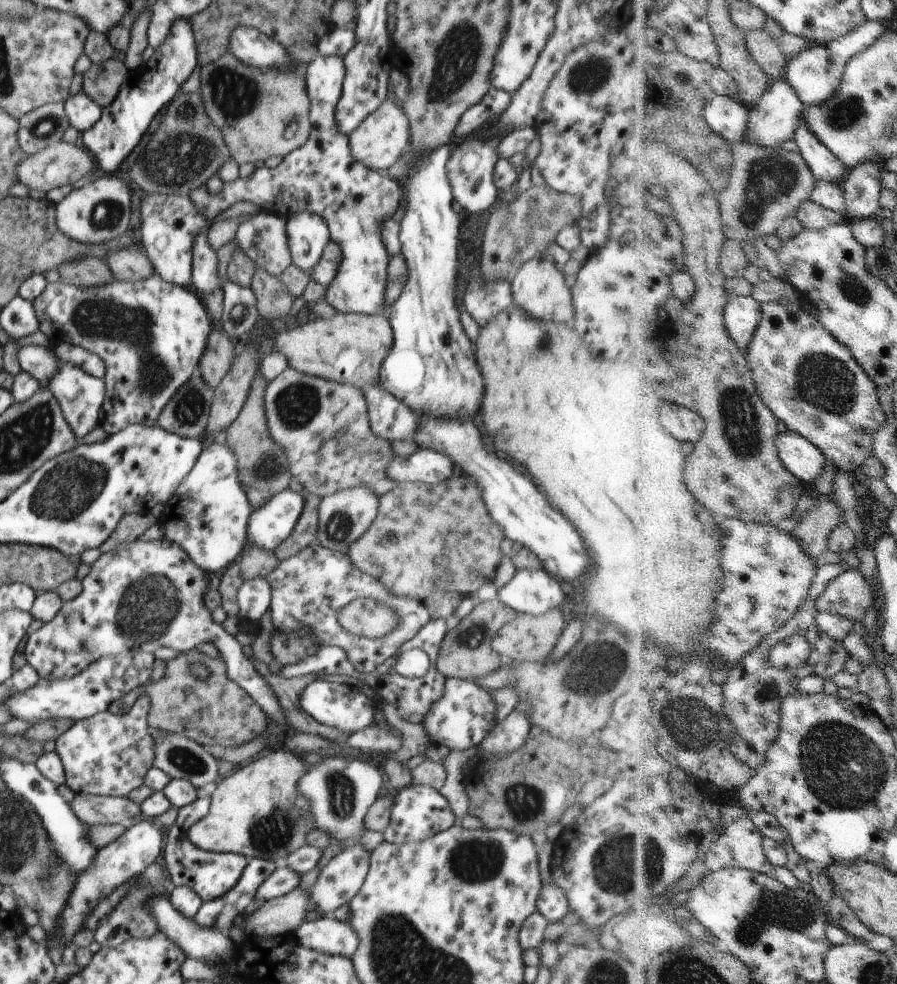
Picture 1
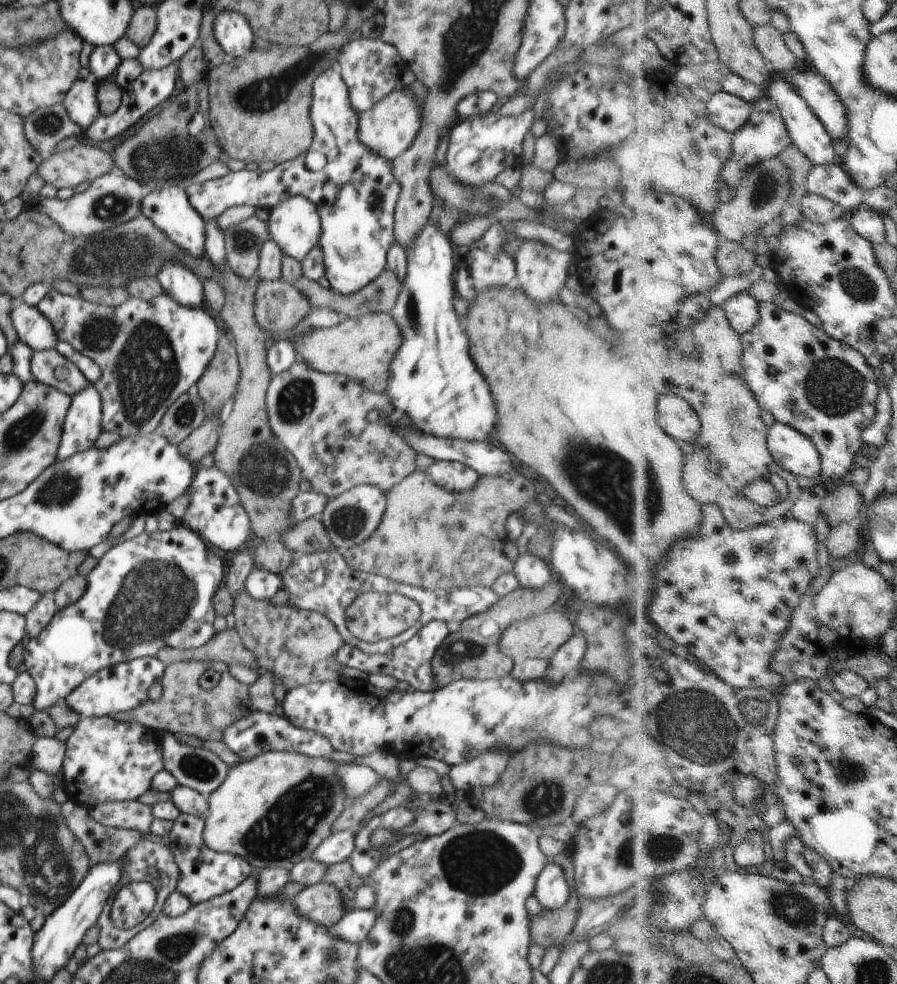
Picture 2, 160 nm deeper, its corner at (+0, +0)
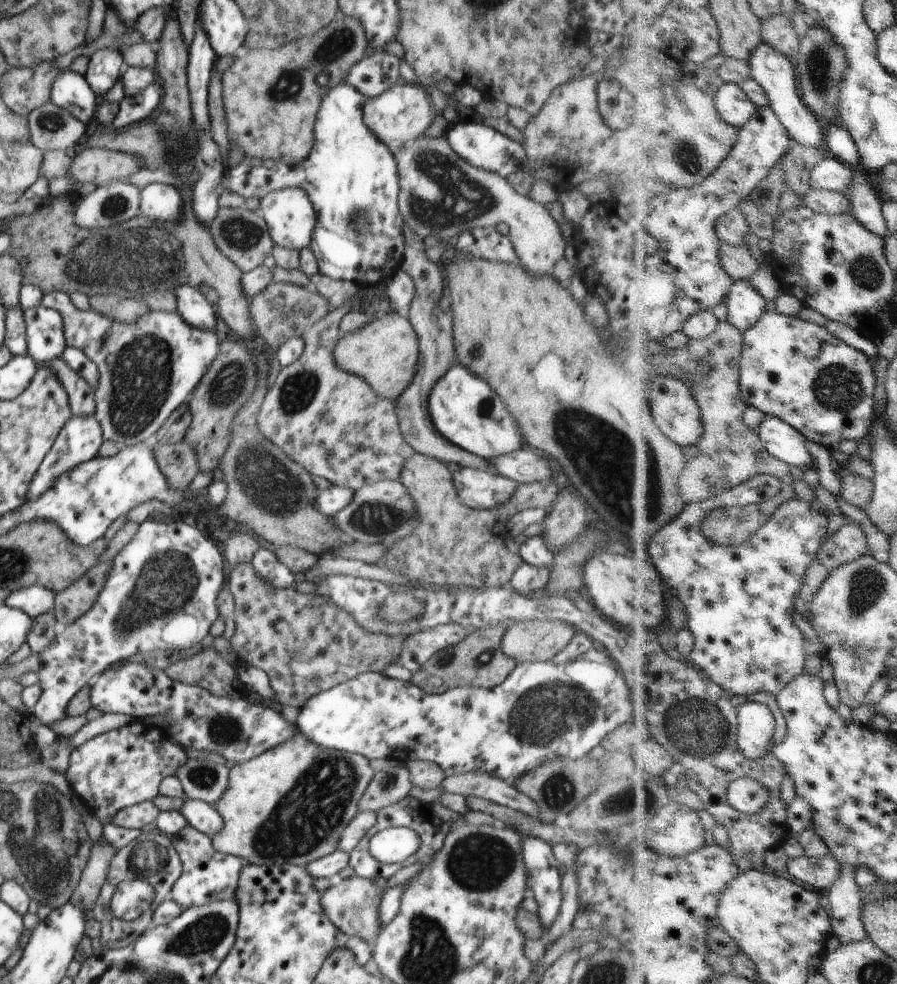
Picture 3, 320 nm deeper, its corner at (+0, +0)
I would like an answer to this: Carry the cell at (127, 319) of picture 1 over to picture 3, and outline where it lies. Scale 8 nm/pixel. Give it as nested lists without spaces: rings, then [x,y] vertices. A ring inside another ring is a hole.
[[[63,291],[44,294],[41,305],[56,310],[62,316],[64,338],[68,347],[79,349],[98,368],[98,384],[95,389],[94,416],[102,426],[103,440],[112,440],[120,447],[151,441],[166,418],[188,401],[201,382],[206,370],[218,354],[220,342],[215,330],[200,330],[187,324],[174,312],[152,311],[142,314],[138,322],[125,324],[95,312],[93,309],[78,310]]]

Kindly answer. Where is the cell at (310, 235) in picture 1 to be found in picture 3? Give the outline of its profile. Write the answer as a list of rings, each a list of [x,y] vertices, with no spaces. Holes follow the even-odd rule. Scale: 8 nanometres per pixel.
[[[299,187],[278,188],[277,191],[266,194],[260,199],[258,212],[266,222],[269,236],[275,245],[298,252],[310,246],[317,215],[308,194],[303,189]]]

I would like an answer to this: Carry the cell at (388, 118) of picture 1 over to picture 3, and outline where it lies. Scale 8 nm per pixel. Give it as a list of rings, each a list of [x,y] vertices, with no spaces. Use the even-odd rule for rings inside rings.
[[[402,79],[395,86],[376,98],[367,100],[363,118],[366,128],[394,155],[404,145],[416,141],[428,129],[433,120],[433,102],[429,89],[417,82],[408,83]]]

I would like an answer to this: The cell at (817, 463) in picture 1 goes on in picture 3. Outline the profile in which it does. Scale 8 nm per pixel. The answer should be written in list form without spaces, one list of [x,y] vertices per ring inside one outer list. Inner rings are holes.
[[[766,415],[757,430],[768,451],[778,460],[803,470],[815,467],[816,459],[806,446],[807,437],[782,418]]]

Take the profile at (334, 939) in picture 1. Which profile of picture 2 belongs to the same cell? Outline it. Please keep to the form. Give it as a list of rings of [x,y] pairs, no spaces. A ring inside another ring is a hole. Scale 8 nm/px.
[[[372,908],[368,910],[354,910],[354,912],[344,912],[344,916],[338,920],[338,924],[326,928],[332,936],[350,942],[350,944],[360,944],[368,938],[368,932],[372,930],[376,922],[376,914]]]

